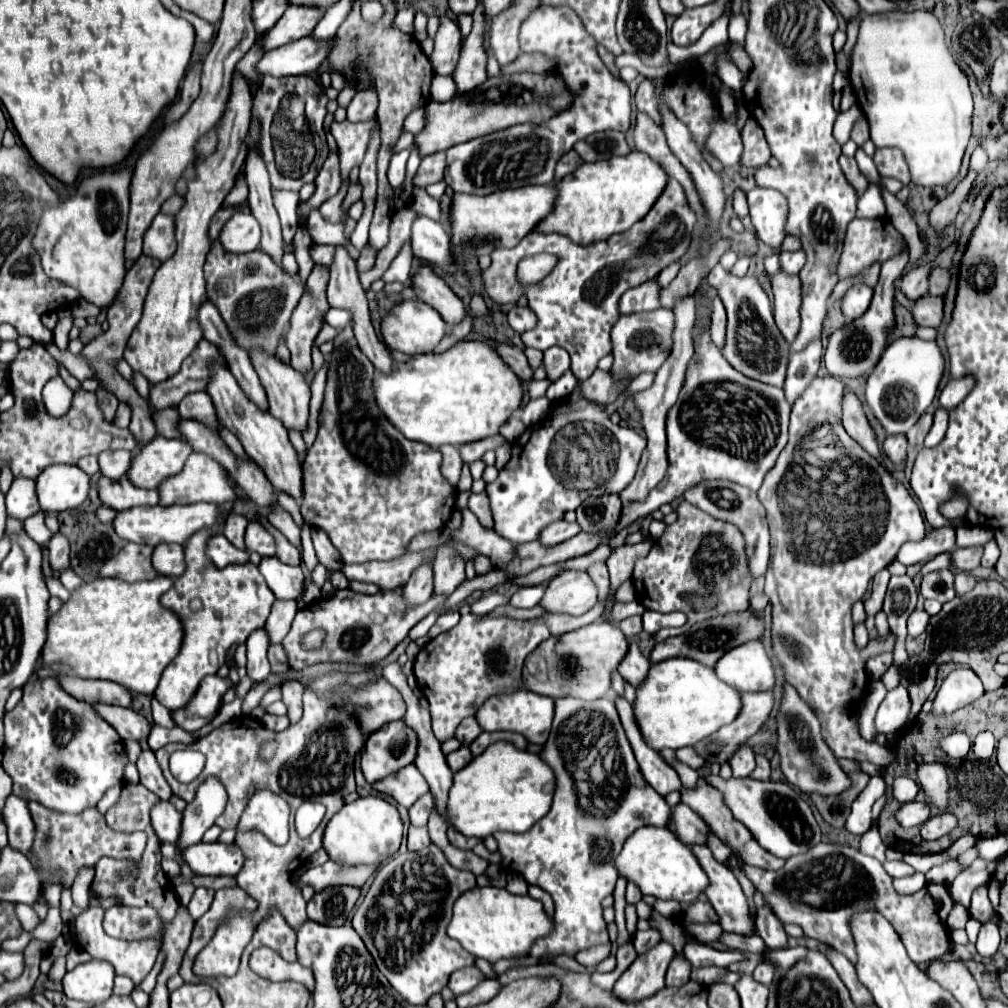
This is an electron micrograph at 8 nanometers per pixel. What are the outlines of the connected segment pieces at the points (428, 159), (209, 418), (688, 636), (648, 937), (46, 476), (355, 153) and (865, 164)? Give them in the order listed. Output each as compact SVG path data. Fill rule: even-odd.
M444 152L424 156L416 176L412 178L412 184L418 188L426 188L428 184L440 182L440 180L444 180L444 170L446 170L446 154Z
M206 392L186 394L180 402L178 412L184 414L184 418L200 418L202 422L208 422L216 430L216 410Z
M752 608L744 610L744 612L728 612L728 614L716 614L710 616L702 622L696 622L686 634L676 636L676 638L668 638L660 644L654 646L650 662L662 662L668 658L676 658L676 656L684 656L684 658L696 658L698 662L704 662L706 666L716 666L716 662L732 648L752 642L752 640L760 640L764 636L764 618L762 614L756 614Z
M648 928L648 930L642 930L642 932L636 932L632 936L634 940L634 946L636 946L636 952L642 954L646 952L648 948L656 946L656 942L660 942L660 932L656 928Z
M48 466L36 478L36 494L44 512L62 512L80 506L90 492L90 476L78 466Z
M366 120L366 122L332 122L332 136L336 138L338 144L338 158L340 158L340 176L342 180L348 178L350 170L354 166L360 166L364 160L364 154L370 144L372 130L378 130L376 120Z
M858 150L856 152L856 162L858 162L858 168L860 168L860 172L868 178L868 182L874 182L874 184L878 184L878 186L882 186L880 184L880 176L878 176L878 170L876 170L876 166L874 166L874 160L872 158L868 158L862 150Z

